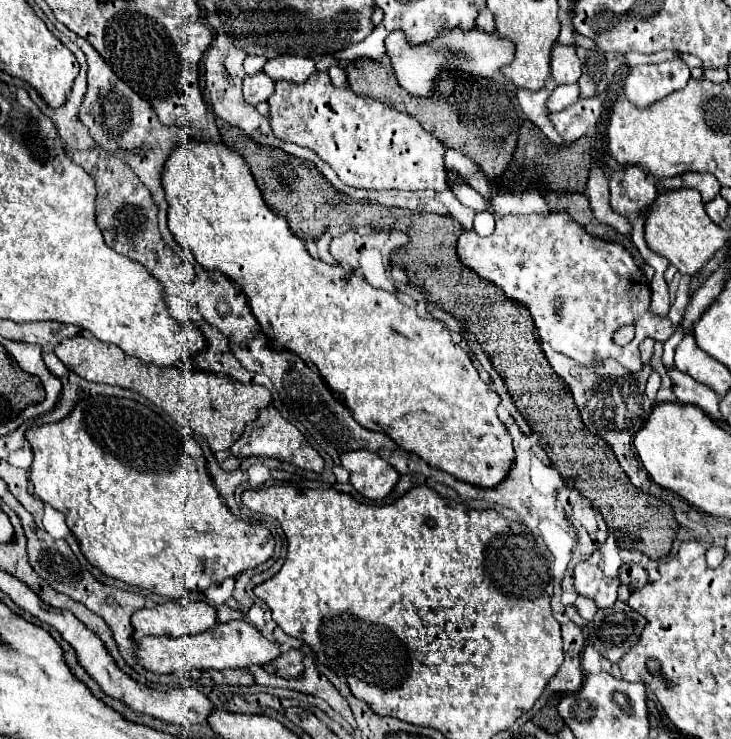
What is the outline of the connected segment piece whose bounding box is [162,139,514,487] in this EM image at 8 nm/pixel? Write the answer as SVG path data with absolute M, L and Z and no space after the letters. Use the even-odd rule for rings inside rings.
M184 139L182 143L178 143L172 153L168 155L168 161L164 163L162 169L162 187L166 193L166 201L168 201L168 229L174 235L174 239L188 249L196 262L202 265L206 271L222 271L226 277L230 277L234 283L240 285L240 289L244 291L248 305L256 317L256 321L260 323L262 331L266 337L270 337L270 343L274 349L288 349L292 353L296 353L312 371L316 371L324 377L326 385L338 395L338 399L352 411L354 419L362 425L368 427L370 431L382 431L386 435L390 435L390 439L394 439L404 451L416 453L418 457L422 457L430 467L436 467L440 471L450 473L452 477L472 483L472 485L480 485L480 487L494 487L496 483L500 483L514 461L514 449L512 449L512 439L506 431L506 427L502 425L502 421L498 419L498 403L500 397L496 393L492 393L486 383L480 381L476 367L472 365L468 353L452 341L448 329L436 321L436 319L422 319L416 315L414 309L410 309L408 305L400 303L396 299L394 293L388 293L384 289L376 289L370 283L366 283L364 279L346 273L340 265L328 265L320 259L310 257L310 253L306 251L304 243L290 231L288 223L284 217L274 215L268 205L262 199L262 193L254 181L254 175L250 173L250 167L246 165L246 161L234 153L230 147L226 147L224 143L214 143L214 141L196 141L196 139Z

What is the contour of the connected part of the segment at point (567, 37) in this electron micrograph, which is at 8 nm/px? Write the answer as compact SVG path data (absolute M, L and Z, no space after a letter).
M562 15L562 31L560 31L558 43L576 45L576 35L574 35L574 29L572 29L572 25L570 25L570 21L568 21L568 15L566 15L566 17Z

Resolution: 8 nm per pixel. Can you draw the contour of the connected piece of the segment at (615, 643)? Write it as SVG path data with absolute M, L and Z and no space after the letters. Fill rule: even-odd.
M616 601L610 609L600 609L592 619L590 639L596 651L608 661L616 663L642 635L646 619L628 607L624 601Z

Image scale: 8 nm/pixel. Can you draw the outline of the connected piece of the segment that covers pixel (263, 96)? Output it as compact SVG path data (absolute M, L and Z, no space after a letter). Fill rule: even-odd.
M266 73L246 75L244 77L244 101L256 105L260 101L268 101L274 91L274 81Z

